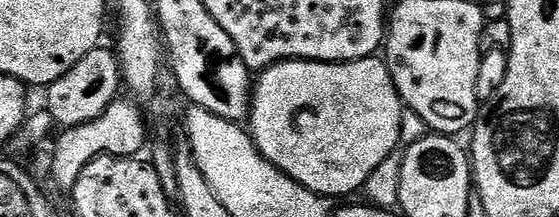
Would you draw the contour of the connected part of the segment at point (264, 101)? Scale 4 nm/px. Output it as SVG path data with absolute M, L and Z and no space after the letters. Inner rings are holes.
M378 56L363 59L361 61L350 61L344 65L330 65L320 61L287 61L280 62L277 65L271 65L270 68L260 72L253 85L251 95L251 112L249 114L249 132L251 138L255 140L255 146L259 148L259 153L266 161L271 164L280 173L291 177L298 185L303 185L309 191L320 193L323 197L338 199L346 193L351 193L354 189L362 190L367 184L371 175L383 163L388 156L400 148L400 137L402 129L402 117L405 112L403 100L399 98L397 87L391 78L391 72L387 69L386 60Z

